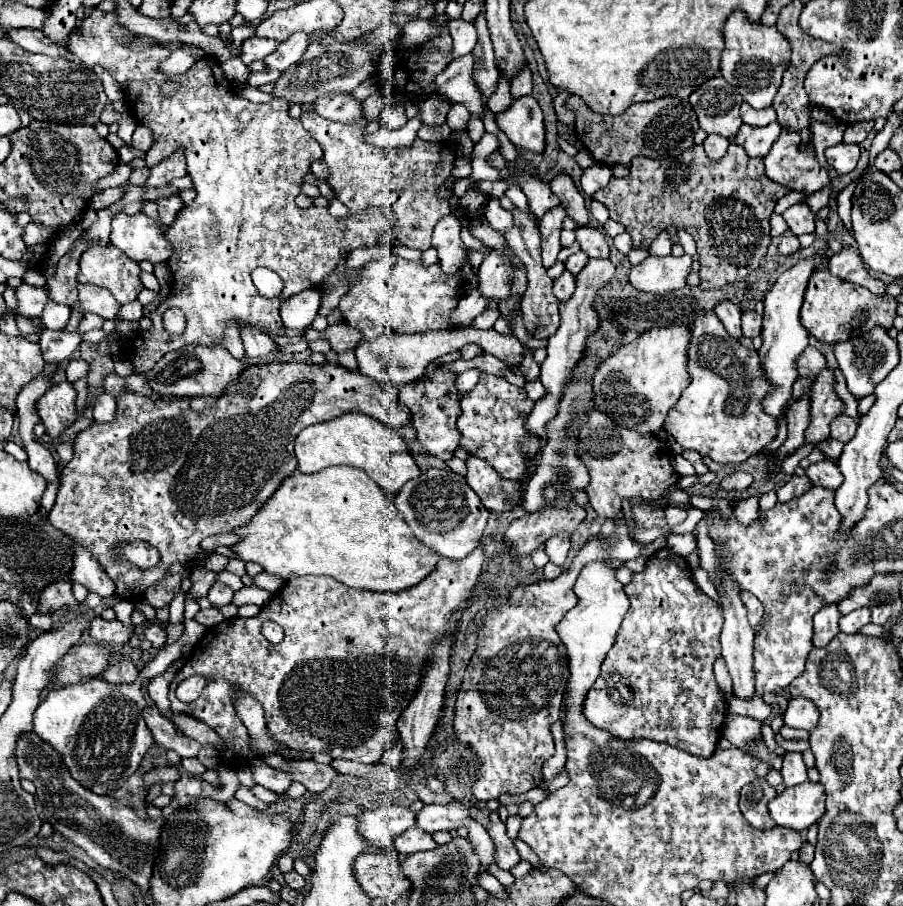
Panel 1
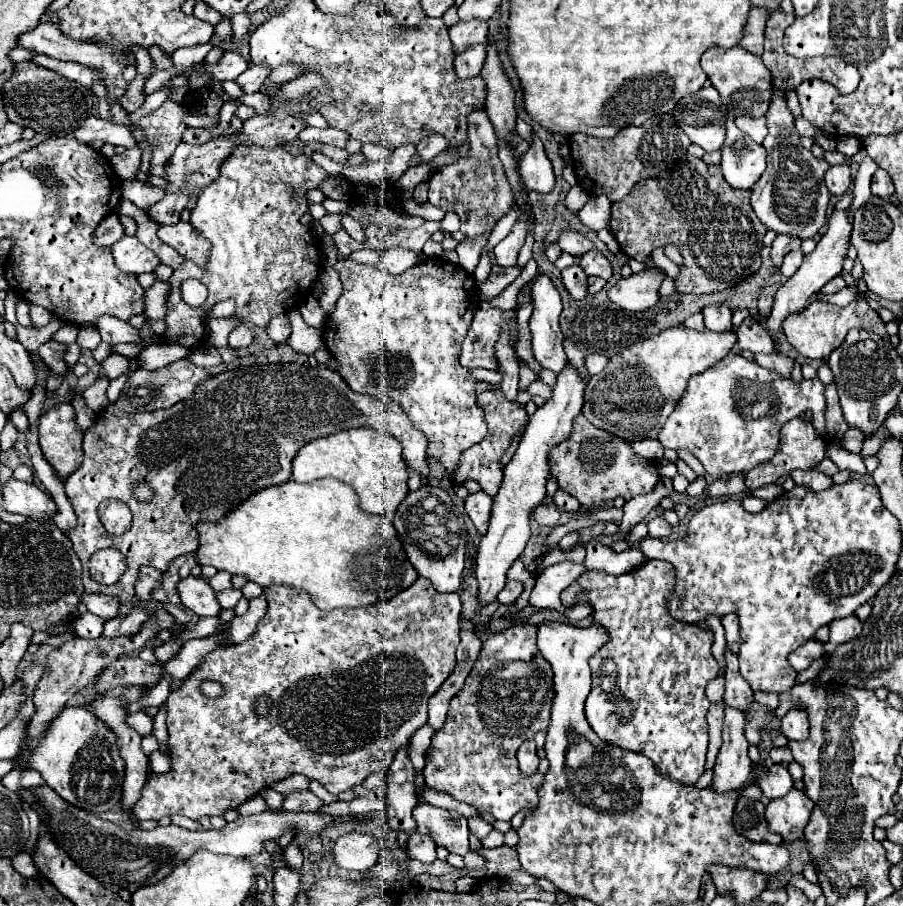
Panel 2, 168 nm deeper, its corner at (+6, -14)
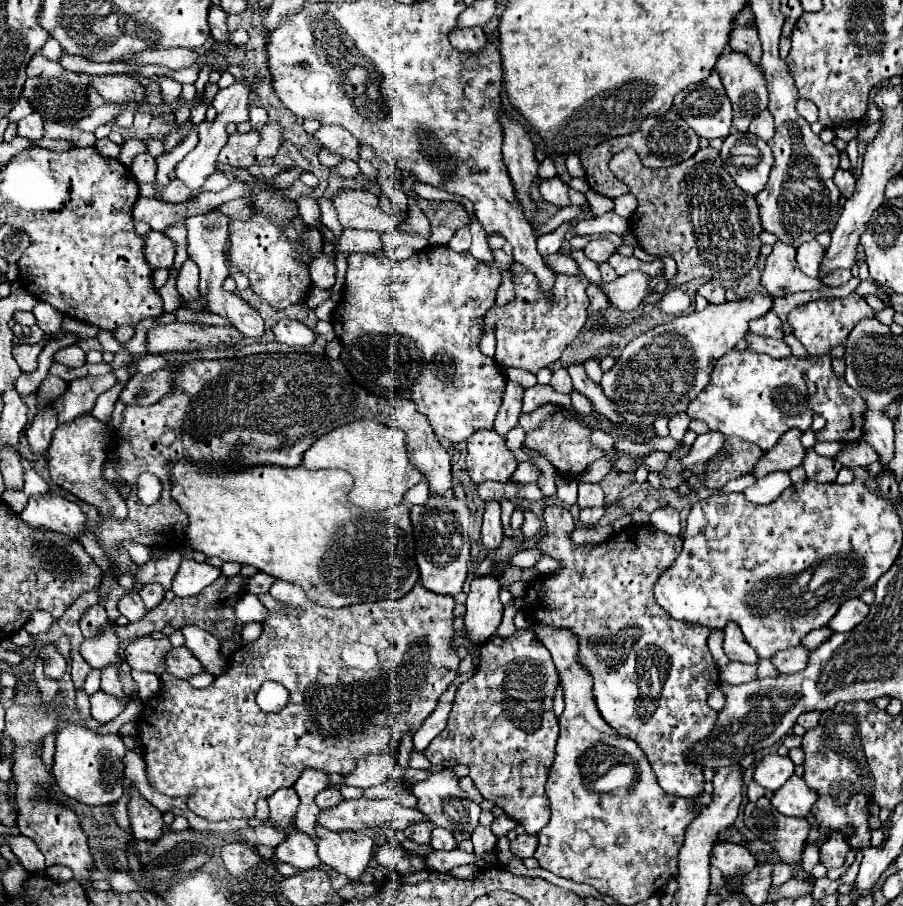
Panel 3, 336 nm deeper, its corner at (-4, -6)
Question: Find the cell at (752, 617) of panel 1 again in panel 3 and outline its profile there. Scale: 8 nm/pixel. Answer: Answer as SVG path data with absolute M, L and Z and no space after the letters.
M730 624L730 628L726 628L722 648L730 660L744 662L744 664L756 664L756 660L758 660L758 656L754 656L754 648L750 648L750 644L746 644L746 640L736 624Z

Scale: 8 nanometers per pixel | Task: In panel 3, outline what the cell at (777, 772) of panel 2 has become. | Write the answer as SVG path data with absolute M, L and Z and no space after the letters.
M766 754L754 768L754 782L766 790L778 790L794 774L794 762L788 756Z

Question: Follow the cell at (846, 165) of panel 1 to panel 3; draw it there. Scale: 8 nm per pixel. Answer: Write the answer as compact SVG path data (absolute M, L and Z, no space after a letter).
M836 170L836 174L834 174L834 184L838 186L838 190L840 190L840 194L844 196L844 198L850 198L852 194L854 194L854 184L856 184L856 180L854 180L854 176L848 172L848 170Z

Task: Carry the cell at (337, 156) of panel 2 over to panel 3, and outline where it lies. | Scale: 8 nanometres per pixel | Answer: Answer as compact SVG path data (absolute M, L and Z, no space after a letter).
M322 149L318 157L320 162L328 169L333 168L343 160L342 156L334 154L333 152L330 152L327 149Z

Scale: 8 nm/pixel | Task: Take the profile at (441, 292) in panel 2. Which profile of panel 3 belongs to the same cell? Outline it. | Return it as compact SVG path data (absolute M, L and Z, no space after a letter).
M428 246L406 260L376 258L372 254L348 256L342 300L332 314L334 332L342 342L340 362L358 384L364 384L366 392L412 400L418 412L428 416L434 434L440 438L460 442L480 428L492 430L506 390L506 378L496 362L478 350L478 342L484 330L484 314L496 302L502 274L512 264L514 258L502 250L496 250L494 262L488 264L476 260L470 252L454 252L448 246Z

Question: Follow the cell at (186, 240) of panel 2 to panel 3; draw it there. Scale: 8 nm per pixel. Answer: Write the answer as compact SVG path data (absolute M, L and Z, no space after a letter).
M212 210L208 214L188 218L186 228L188 228L188 256L200 268L200 294L206 298L206 308L218 316L226 316L232 322L232 326L236 326L246 338L260 338L264 334L264 320L258 314L258 310L244 302L240 296L226 292L222 288L222 282L228 276L228 268L222 256L222 248L228 240L228 218Z

